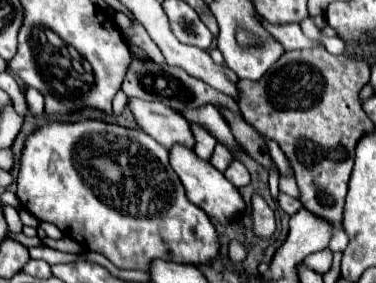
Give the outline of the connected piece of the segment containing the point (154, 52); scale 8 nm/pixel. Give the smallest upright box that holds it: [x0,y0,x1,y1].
[126,22,166,64]

